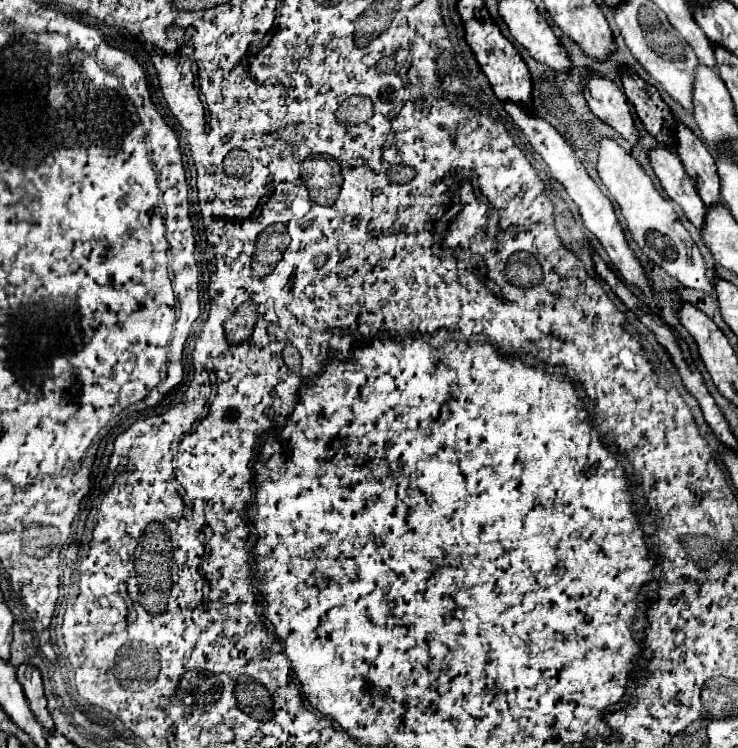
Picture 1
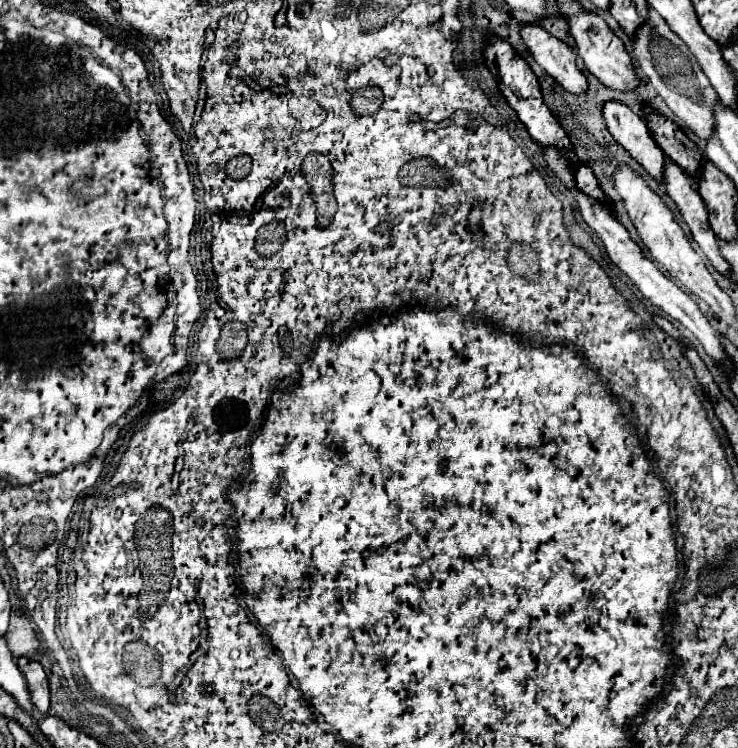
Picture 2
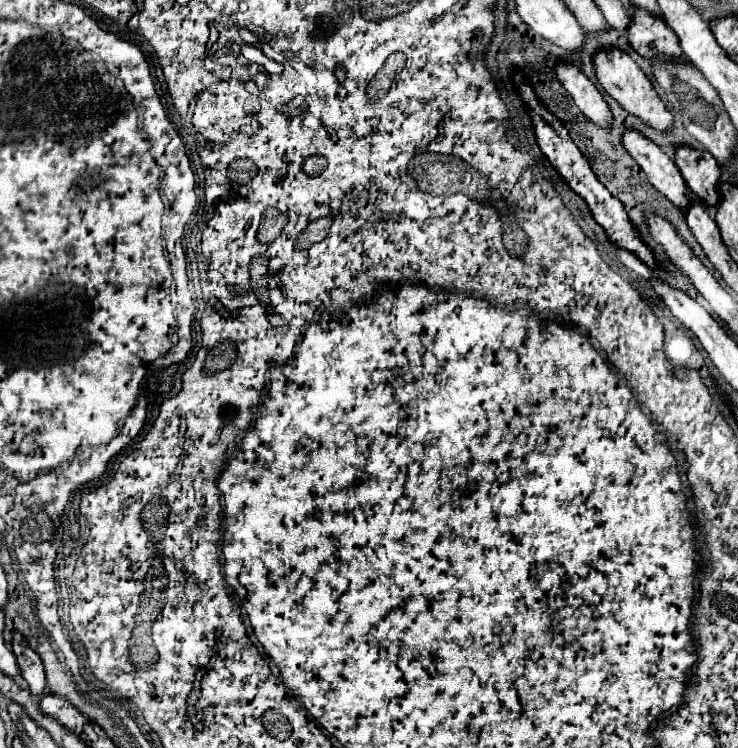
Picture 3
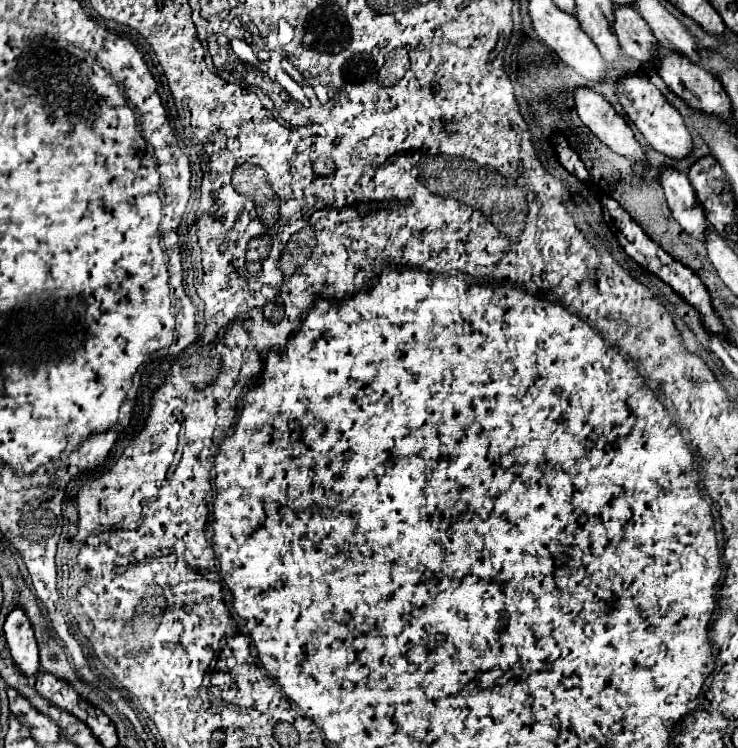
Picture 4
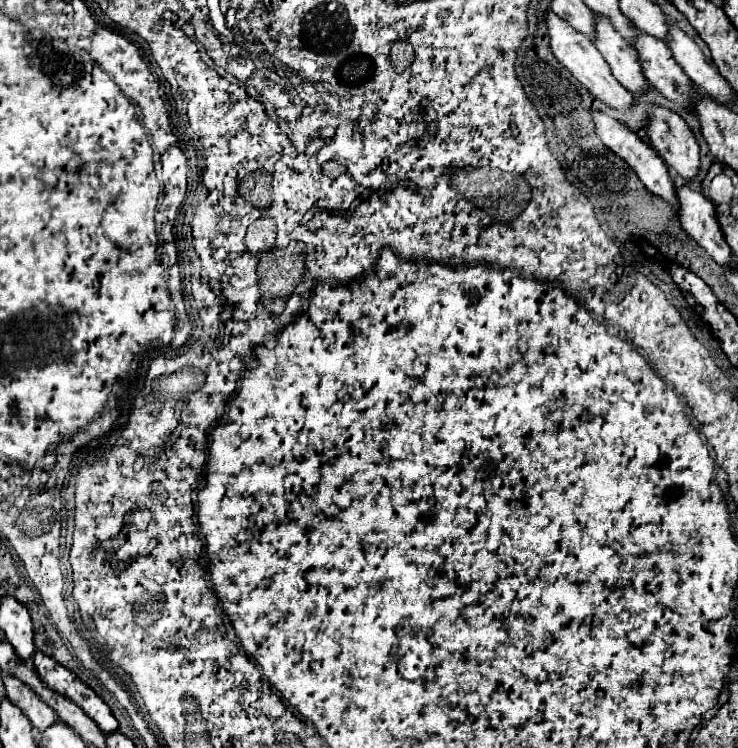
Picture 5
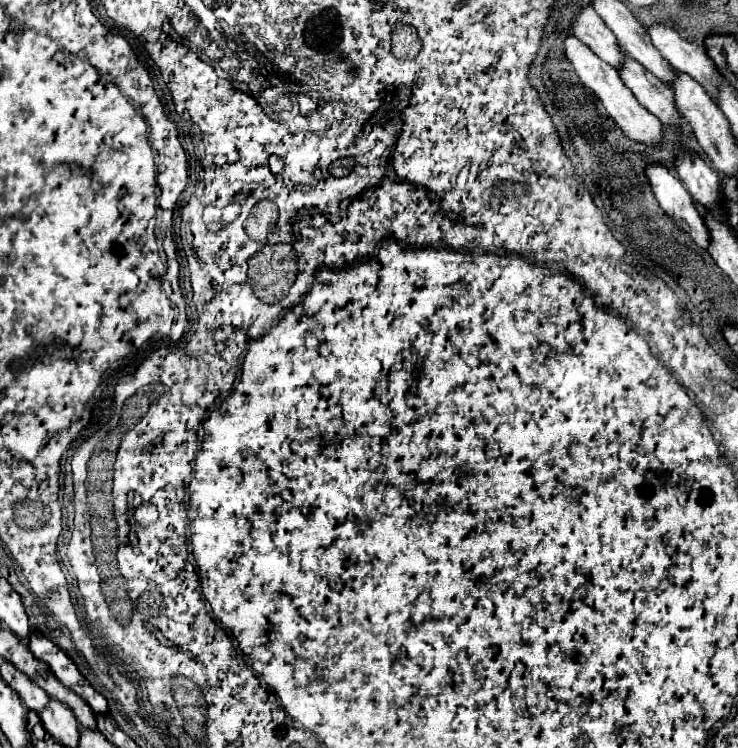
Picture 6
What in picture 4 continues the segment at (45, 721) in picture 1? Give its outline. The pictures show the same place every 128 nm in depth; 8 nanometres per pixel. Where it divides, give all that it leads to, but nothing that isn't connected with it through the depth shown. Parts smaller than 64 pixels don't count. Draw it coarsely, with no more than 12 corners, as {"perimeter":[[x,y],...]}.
{"perimeter":[[22,610],[8,614],[4,638],[20,672],[40,674],[38,646]]}

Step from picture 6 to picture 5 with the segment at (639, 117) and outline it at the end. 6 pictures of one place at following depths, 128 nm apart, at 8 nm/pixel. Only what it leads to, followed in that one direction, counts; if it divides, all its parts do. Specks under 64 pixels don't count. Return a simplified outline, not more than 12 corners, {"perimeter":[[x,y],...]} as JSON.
{"perimeter":[[546,10],[554,56],[608,106],[632,94],[588,36]]}

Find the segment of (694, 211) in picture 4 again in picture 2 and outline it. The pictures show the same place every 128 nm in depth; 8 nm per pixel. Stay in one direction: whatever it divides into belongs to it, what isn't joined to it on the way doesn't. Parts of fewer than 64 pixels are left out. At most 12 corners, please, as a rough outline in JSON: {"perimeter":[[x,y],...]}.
{"perimeter":[[608,100],[612,138],[656,180],[666,158],[644,118]]}

